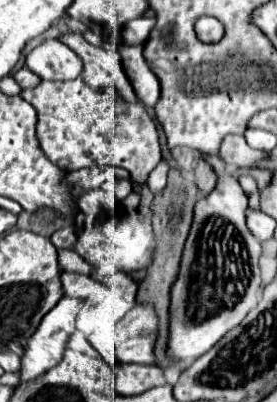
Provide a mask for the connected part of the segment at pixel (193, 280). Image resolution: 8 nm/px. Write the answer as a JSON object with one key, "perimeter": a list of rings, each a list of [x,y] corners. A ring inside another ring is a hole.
{"perimeter":[[[217,155],[203,157],[217,175],[215,189],[193,207],[193,223],[187,235],[183,257],[179,265],[179,273],[175,283],[171,285],[171,299],[169,299],[169,339],[167,339],[167,357],[175,361],[197,359],[207,353],[227,331],[237,327],[241,319],[257,305],[261,275],[259,275],[259,255],[261,243],[249,235],[245,227],[245,209],[247,209],[247,195],[237,183],[237,179],[229,173],[227,163]]]}

